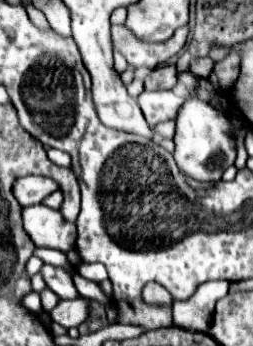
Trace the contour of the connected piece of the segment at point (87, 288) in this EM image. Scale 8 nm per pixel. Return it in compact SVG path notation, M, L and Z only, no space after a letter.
M73 271L73 283L75 283L75 287L77 287L77 291L79 291L79 295L81 295L81 297L95 299L95 301L99 301L99 303L107 305L107 301L109 301L109 299L103 295L103 291L101 291L99 283L89 281L89 279L81 277L81 275L79 275L79 273L75 273L75 271Z

